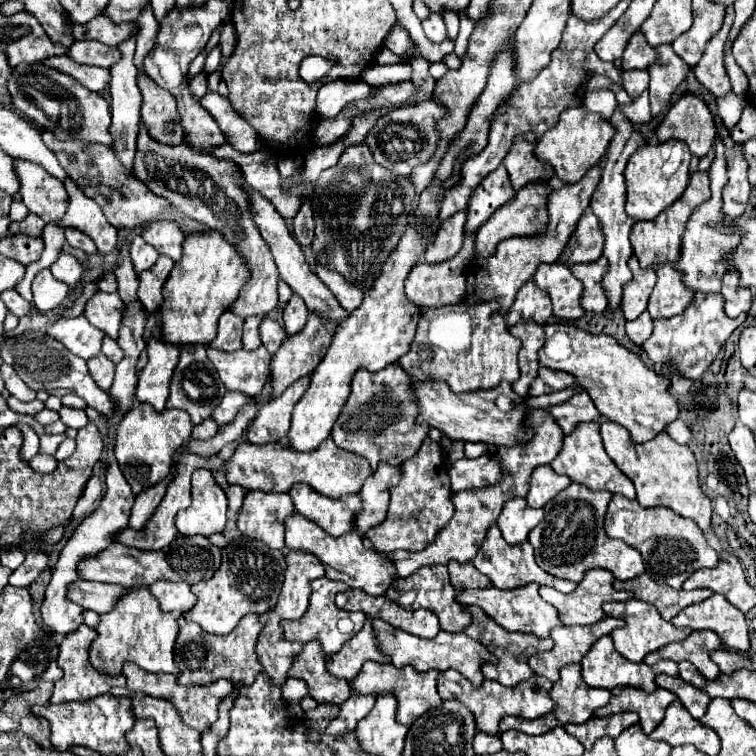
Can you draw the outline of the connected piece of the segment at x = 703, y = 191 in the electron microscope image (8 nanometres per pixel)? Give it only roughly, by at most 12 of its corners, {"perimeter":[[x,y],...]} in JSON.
{"perimeter":[[709,177],[691,181],[661,217],[637,221],[631,245],[641,269],[675,263],[693,209],[709,199]]}

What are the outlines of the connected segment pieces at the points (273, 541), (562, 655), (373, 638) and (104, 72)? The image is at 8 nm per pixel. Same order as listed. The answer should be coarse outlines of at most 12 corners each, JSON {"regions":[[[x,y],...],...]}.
{"regions":[[[249,491],[237,517],[243,535],[285,547],[287,493]],[[559,625],[555,647],[533,655],[529,667],[559,681],[565,665],[579,663],[597,641],[589,625]],[[371,619],[327,661],[335,677],[353,681],[365,661],[389,663]],[[67,55],[47,57],[45,67],[71,75],[91,91],[103,91],[109,69],[81,65]]]}

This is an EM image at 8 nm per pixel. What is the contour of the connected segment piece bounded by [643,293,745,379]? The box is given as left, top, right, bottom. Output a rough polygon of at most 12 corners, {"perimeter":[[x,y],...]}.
{"perimeter":[[721,293],[655,321],[643,351],[699,379],[743,321]]}

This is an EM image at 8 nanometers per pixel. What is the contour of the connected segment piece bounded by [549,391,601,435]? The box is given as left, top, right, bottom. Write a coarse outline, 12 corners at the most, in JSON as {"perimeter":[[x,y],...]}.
{"perimeter":[[577,391],[569,401],[549,407],[569,435],[579,423],[599,421],[593,399]]}

